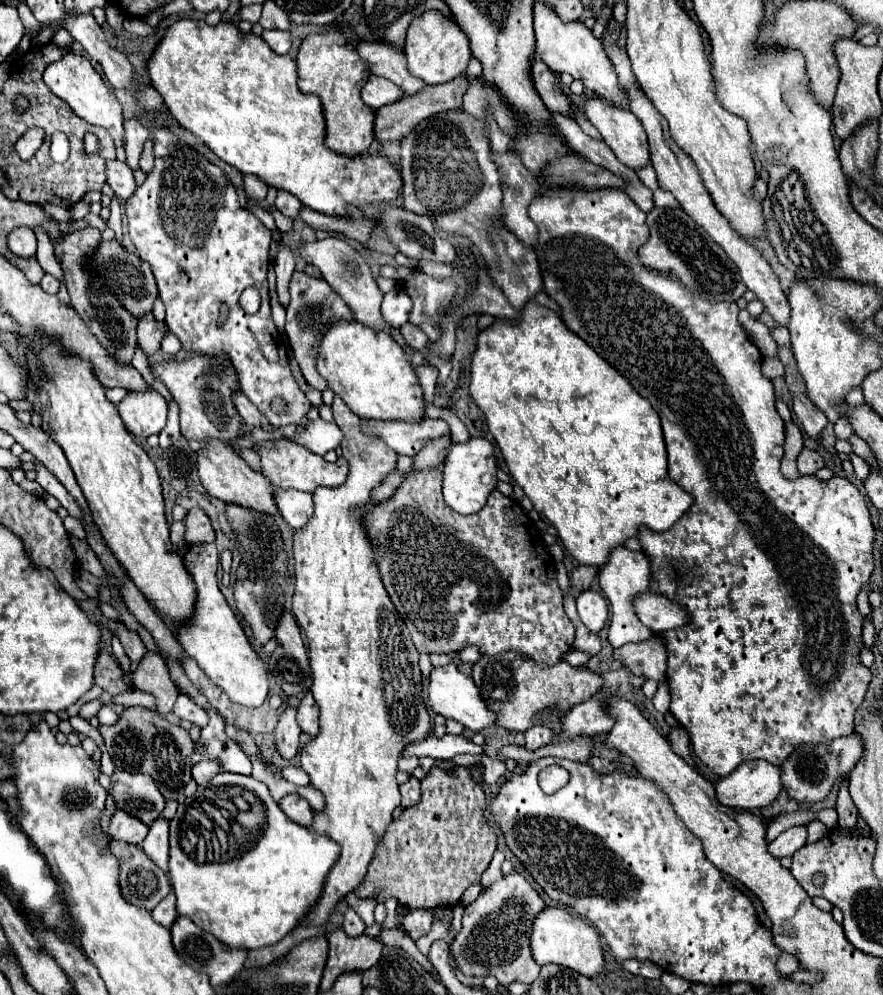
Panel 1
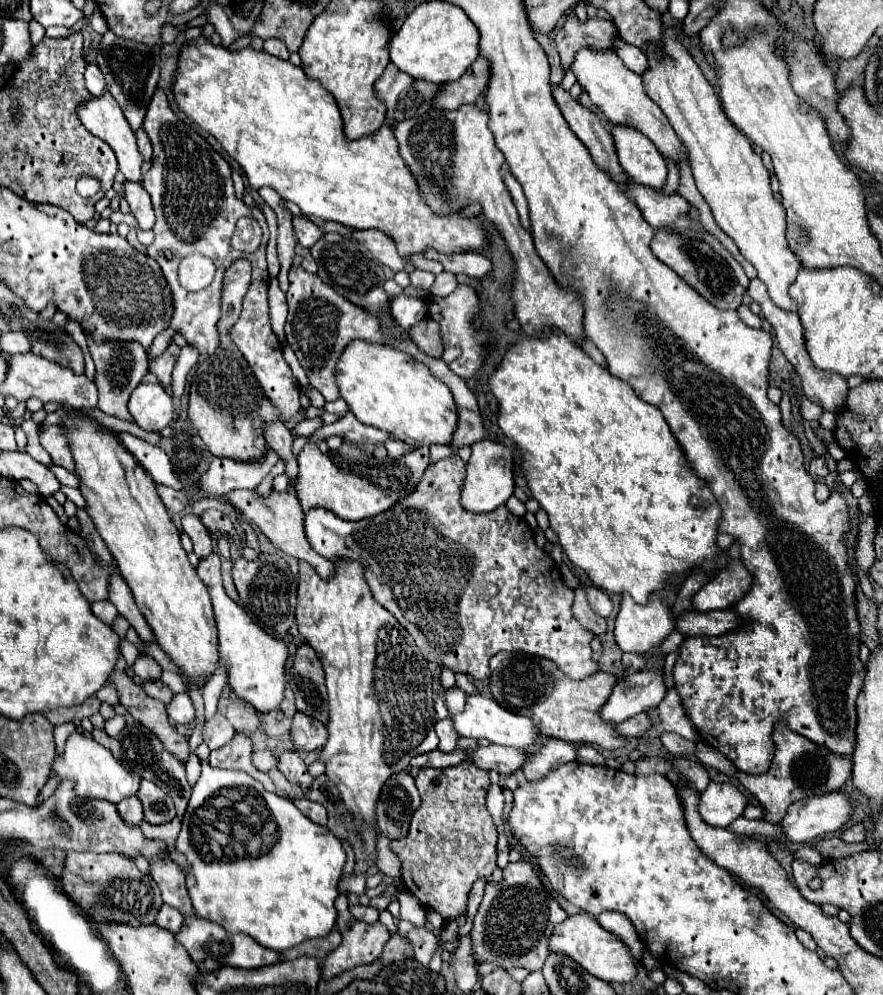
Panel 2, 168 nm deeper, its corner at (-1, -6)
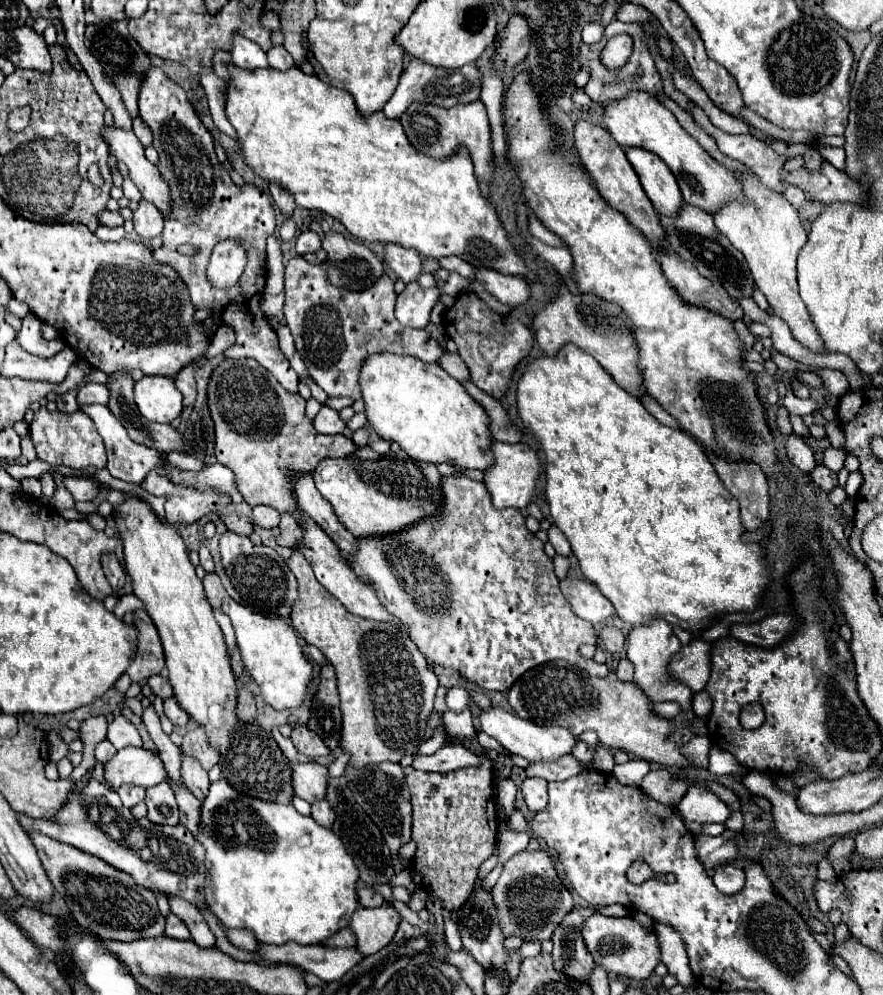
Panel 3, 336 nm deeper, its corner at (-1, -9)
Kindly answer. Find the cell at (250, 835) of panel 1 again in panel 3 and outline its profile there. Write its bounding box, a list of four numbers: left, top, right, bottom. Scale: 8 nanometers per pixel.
[196,779,360,943]

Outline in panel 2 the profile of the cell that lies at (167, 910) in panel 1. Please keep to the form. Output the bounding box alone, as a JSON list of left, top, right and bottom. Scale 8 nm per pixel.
[156,904,184,934]

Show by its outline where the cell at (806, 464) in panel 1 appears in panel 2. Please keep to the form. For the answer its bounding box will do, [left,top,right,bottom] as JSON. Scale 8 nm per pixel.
[808,456,828,478]

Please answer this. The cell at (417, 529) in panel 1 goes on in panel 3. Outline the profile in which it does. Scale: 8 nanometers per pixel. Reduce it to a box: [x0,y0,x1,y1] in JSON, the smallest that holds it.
[346,477,608,691]

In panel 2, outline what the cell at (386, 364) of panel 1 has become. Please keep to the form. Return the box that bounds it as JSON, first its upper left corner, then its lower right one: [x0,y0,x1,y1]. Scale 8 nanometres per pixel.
[334,340,458,446]

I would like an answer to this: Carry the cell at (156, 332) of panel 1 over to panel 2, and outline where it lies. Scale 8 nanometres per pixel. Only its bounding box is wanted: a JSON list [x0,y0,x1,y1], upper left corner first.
[148,350,178,386]

